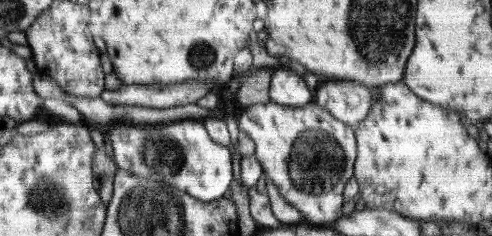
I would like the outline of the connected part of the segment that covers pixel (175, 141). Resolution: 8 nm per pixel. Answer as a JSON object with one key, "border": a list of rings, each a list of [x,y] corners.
{"border":[[[183,119],[155,124],[115,123],[108,125],[106,130],[113,145],[113,161],[118,168],[144,179],[174,184],[175,188],[201,201],[221,199],[237,175],[231,148],[215,142],[200,120]]]}

